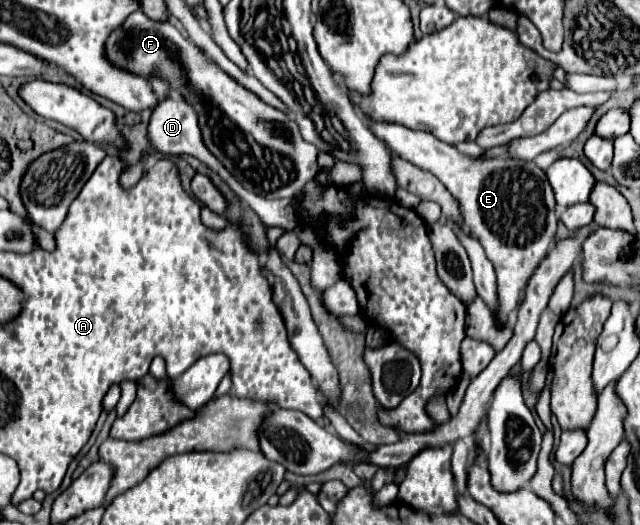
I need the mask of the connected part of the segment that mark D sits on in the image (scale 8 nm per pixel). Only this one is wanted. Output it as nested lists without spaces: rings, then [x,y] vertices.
[[[165,96],[163,100],[159,100],[159,104],[153,110],[151,122],[149,122],[149,140],[151,140],[153,148],[157,148],[165,156],[189,154],[189,156],[195,156],[197,160],[201,160],[203,164],[207,164],[211,170],[215,170],[219,174],[225,172],[225,168],[219,164],[219,160],[215,160],[215,156],[205,148],[203,138],[201,138],[201,128],[197,122],[197,114],[185,100],[175,100],[171,96]]]

